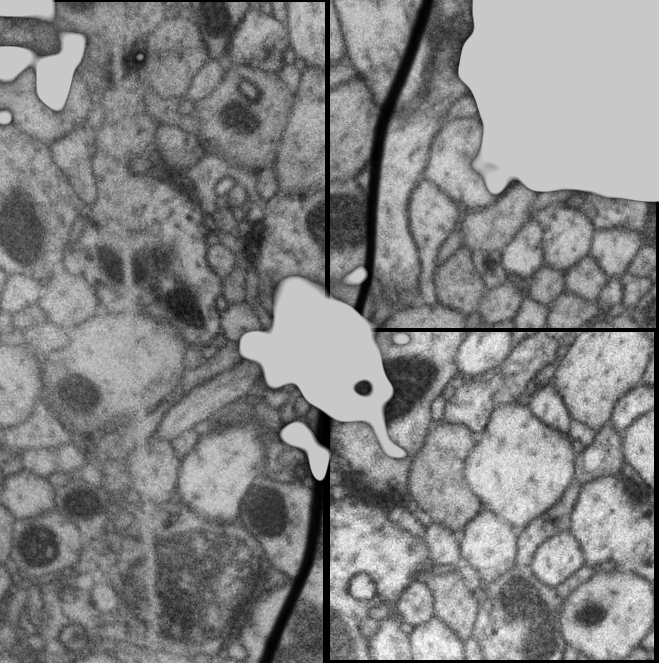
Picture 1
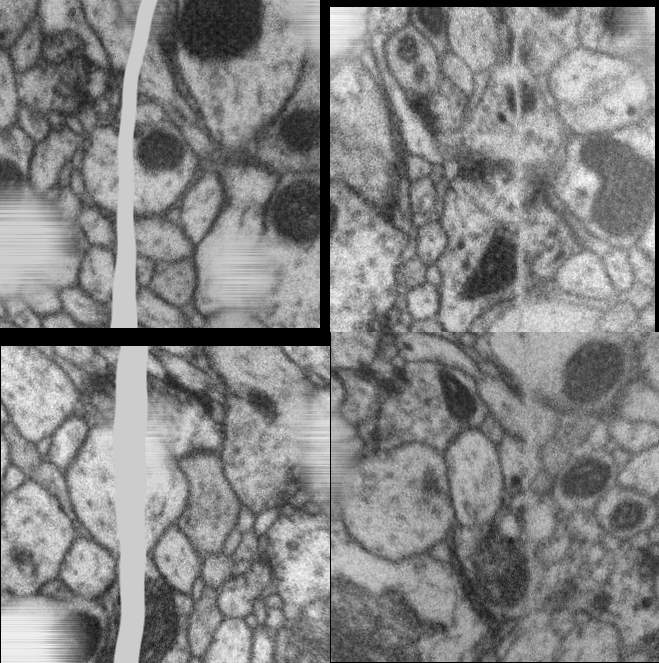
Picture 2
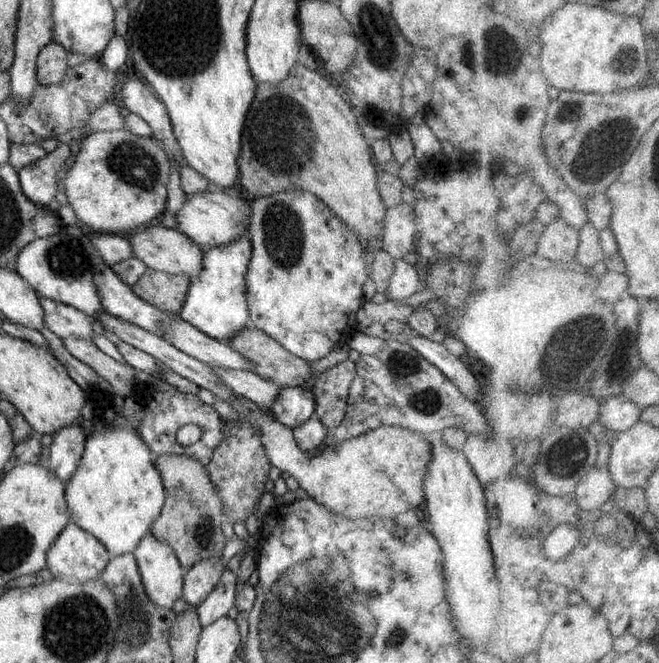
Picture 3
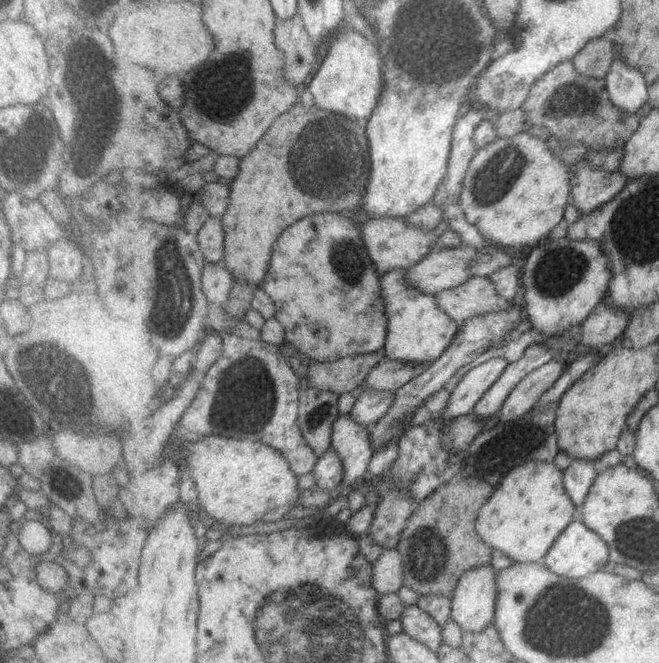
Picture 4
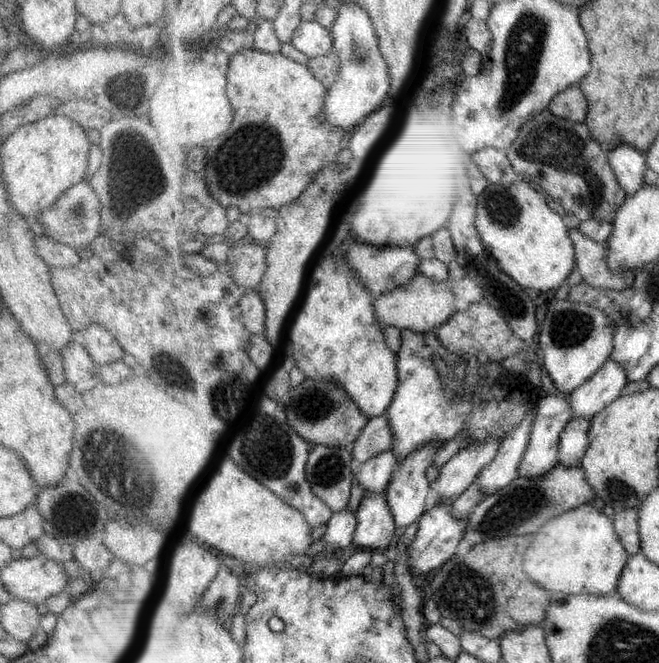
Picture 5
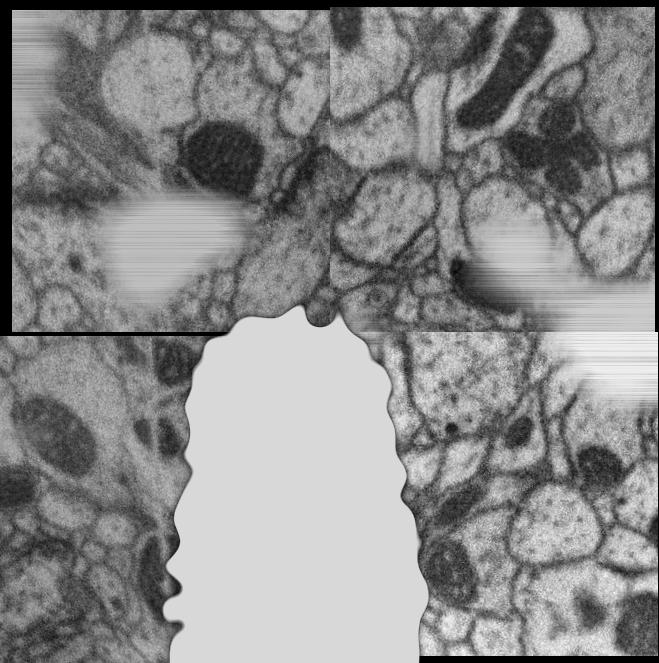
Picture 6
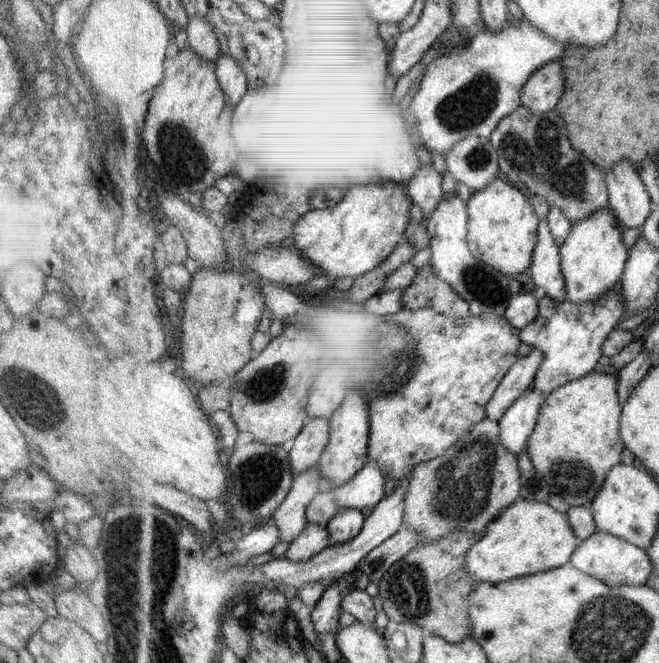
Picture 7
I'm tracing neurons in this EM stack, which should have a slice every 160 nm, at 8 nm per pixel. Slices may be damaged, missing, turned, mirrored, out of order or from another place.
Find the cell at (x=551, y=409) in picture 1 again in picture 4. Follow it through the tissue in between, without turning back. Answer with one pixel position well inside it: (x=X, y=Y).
(x=580, y=476)

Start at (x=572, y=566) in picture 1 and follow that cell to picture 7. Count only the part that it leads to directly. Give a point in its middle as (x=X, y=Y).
(x=618, y=563)

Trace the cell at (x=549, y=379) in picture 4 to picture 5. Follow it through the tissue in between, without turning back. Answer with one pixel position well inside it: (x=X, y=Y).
(x=554, y=415)

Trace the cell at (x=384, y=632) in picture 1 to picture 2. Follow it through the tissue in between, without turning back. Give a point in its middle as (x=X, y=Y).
(x=261, y=645)

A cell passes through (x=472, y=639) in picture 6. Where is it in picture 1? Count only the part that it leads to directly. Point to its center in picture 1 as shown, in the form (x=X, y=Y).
(x=490, y=545)

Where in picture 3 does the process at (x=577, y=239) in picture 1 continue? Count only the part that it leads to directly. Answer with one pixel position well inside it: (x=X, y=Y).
(x=56, y=267)

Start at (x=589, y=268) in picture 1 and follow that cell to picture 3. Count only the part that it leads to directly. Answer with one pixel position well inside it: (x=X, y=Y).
(x=60, y=320)

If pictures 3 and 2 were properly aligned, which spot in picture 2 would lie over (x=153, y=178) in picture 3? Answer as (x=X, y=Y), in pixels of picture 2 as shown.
(x=177, y=173)

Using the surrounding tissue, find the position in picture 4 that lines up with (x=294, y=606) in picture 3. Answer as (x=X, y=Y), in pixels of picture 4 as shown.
(x=330, y=620)

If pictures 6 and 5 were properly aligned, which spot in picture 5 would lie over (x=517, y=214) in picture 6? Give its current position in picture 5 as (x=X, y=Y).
(x=534, y=235)

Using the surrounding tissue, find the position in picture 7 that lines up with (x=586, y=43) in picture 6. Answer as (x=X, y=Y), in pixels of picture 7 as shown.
(x=582, y=43)

